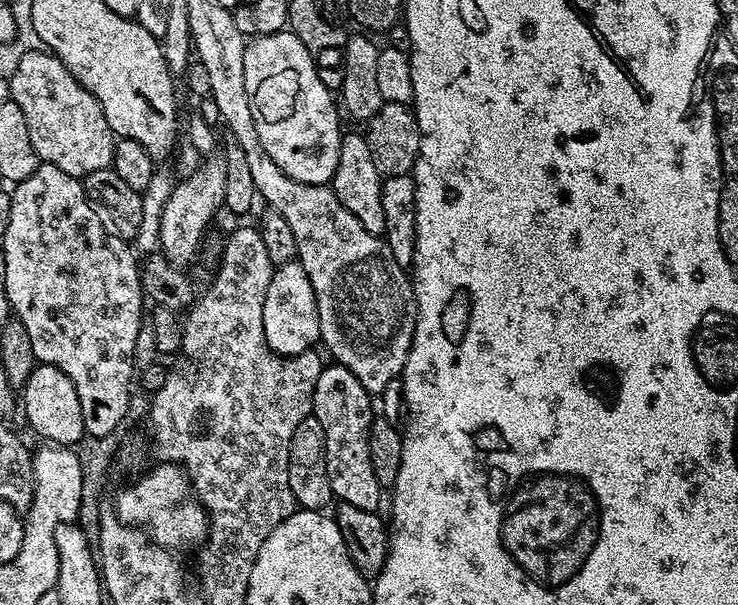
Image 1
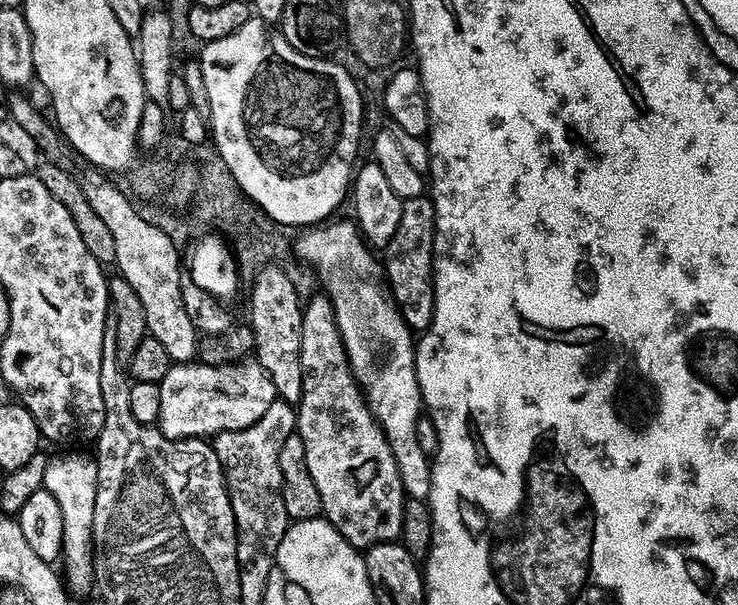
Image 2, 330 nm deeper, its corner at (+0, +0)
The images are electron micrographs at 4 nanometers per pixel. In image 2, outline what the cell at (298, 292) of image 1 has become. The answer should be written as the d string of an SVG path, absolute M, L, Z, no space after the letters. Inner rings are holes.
M254 358L226 365L176 362L160 379L162 406L158 406L158 427L171 440L211 438L220 432L254 426L278 399L268 371Z

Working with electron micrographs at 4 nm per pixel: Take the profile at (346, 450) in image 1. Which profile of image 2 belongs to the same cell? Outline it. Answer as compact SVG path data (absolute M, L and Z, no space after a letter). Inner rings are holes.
M316 294L303 305L302 314L302 346L300 347L300 365L302 366L302 390L298 401L298 415L296 418L296 427L298 435L302 438L302 446L306 446L306 470L310 470L310 478L314 478L314 486L318 486L318 498L322 498L323 519L329 520L357 550L367 550L375 544L390 544L400 539L402 530L402 514L404 513L404 487L398 478L398 466L394 466L394 454L390 454L390 442L386 442L386 434L378 426L376 419L372 417L372 411L369 410L367 402L364 400L364 394L360 391L360 385L357 384L354 374L348 365L346 350L342 346L342 338L338 334L336 319L332 313L332 303L328 297L323 294Z

